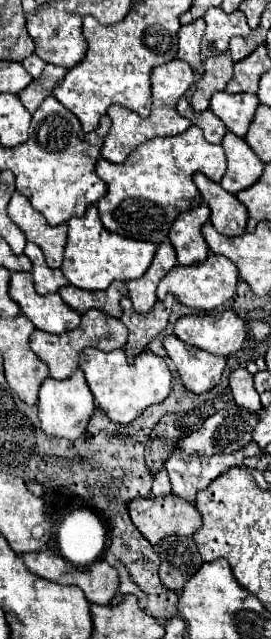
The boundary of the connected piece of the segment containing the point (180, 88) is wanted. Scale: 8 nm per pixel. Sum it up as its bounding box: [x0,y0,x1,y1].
[100,59,194,163]

